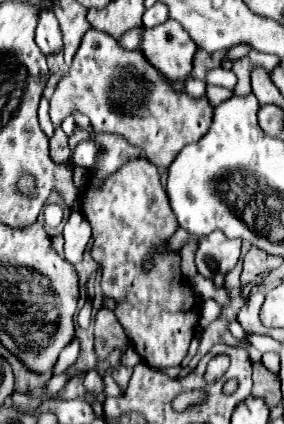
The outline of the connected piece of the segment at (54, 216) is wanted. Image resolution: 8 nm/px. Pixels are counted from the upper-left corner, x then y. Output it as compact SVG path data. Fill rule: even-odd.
M49 204L44 208L45 223L51 227L57 227L64 217L63 210L56 204Z

